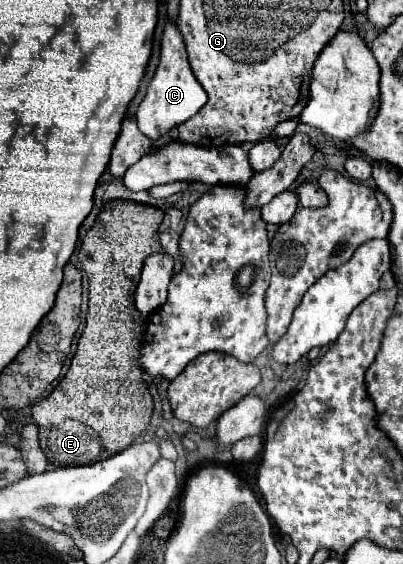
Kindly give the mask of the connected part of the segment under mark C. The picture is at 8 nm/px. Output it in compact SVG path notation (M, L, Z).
M166 21L162 41L160 41L160 63L156 67L154 77L150 79L144 99L140 101L138 111L136 111L138 129L150 139L158 139L170 127L176 127L176 125L188 121L192 115L196 115L202 109L202 105L206 103L206 99L208 99L206 91L196 81L196 77L190 69L186 43L184 43L184 37L182 37L176 21Z

